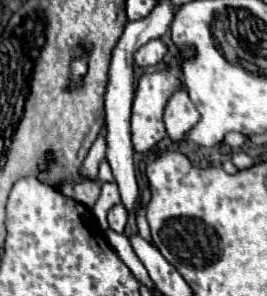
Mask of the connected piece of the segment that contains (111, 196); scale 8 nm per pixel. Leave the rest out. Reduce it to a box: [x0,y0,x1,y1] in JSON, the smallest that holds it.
[92,181,120,231]

